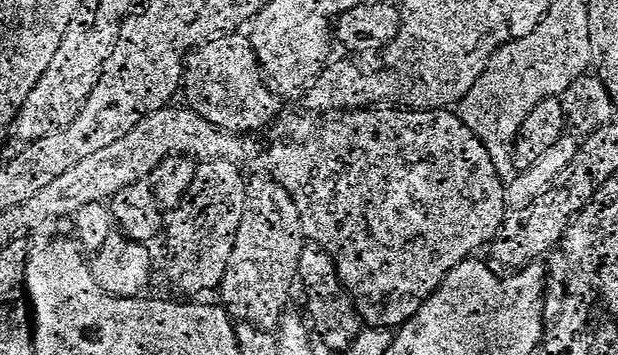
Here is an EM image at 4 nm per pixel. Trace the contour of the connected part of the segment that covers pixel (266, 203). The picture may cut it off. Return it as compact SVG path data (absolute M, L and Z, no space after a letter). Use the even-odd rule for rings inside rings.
M261 175L254 176L247 181L245 211L243 211L243 218L239 226L238 241L234 249L232 263L228 265L219 288L220 304L234 322L254 325L258 326L259 329L276 332L282 317L287 313L293 285L296 286L300 276L301 257L305 250L300 228L300 208L295 205L283 187L272 179Z

